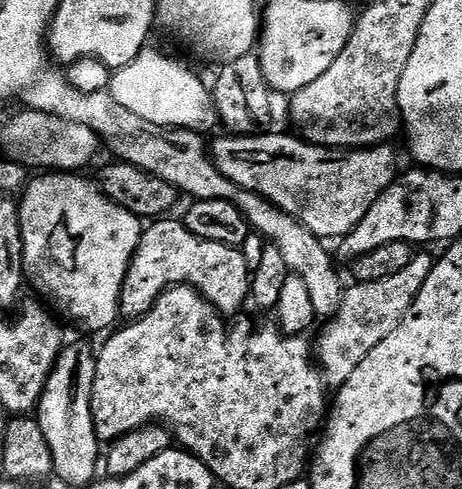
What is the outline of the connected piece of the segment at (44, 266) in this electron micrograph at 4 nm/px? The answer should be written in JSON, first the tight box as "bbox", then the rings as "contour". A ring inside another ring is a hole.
{"bbox":[19,173,144,332],"contour":[[[43,173],[40,176],[40,179],[32,178],[23,188],[19,203],[23,234],[23,274],[26,282],[30,290],[32,287],[37,294],[44,295],[39,297],[46,300],[64,320],[72,319],[77,326],[88,327],[91,331],[110,332],[121,319],[119,302],[123,282],[143,236],[144,224],[138,215],[129,213],[107,198],[96,184],[94,187],[89,180],[82,179],[82,174]]]}

